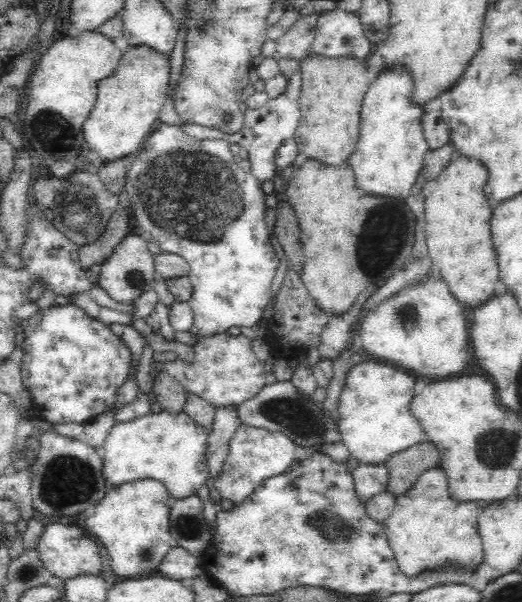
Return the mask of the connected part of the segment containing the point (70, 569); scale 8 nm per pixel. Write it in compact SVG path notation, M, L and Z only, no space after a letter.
M52 522L43 526L35 551L41 564L54 576L66 579L82 574L99 574L101 561L95 542L75 525Z

